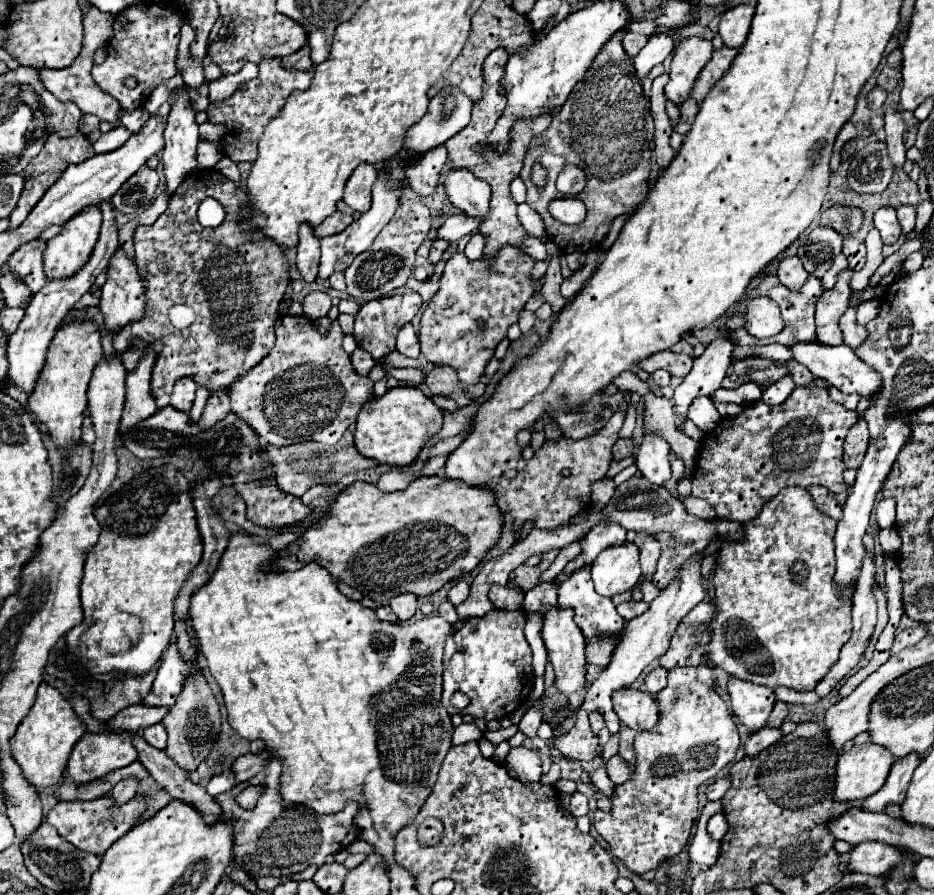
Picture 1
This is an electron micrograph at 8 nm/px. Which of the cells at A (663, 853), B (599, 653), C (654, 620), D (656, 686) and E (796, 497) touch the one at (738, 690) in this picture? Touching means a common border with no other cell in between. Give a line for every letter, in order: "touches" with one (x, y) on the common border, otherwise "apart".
A: touches (732, 713)
B: apart
C: apart
D: apart
E: touches (752, 682)

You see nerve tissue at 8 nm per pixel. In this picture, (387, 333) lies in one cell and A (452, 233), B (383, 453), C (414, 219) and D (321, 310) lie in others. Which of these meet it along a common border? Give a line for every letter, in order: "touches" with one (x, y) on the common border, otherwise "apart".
A: apart
B: apart
C: touches (379, 298)
D: apart

